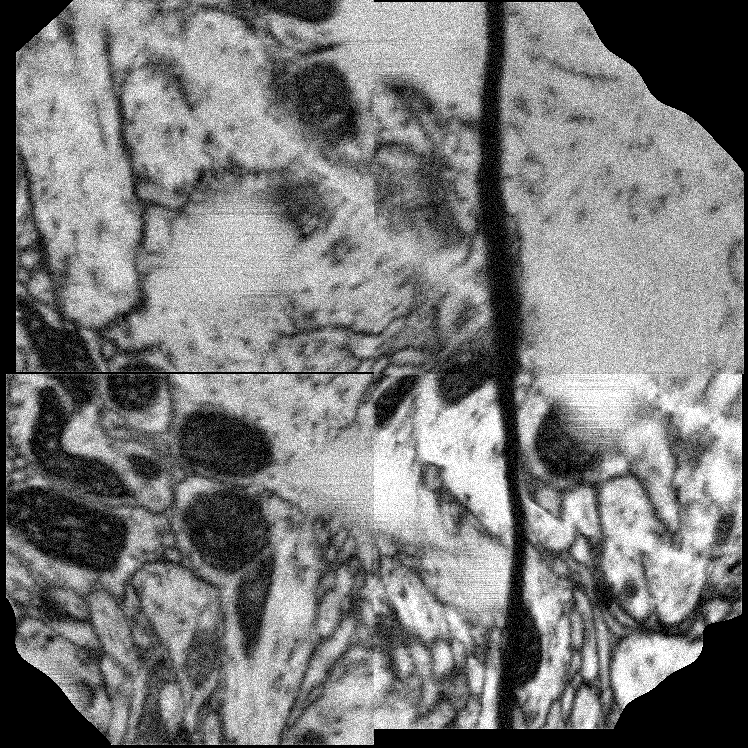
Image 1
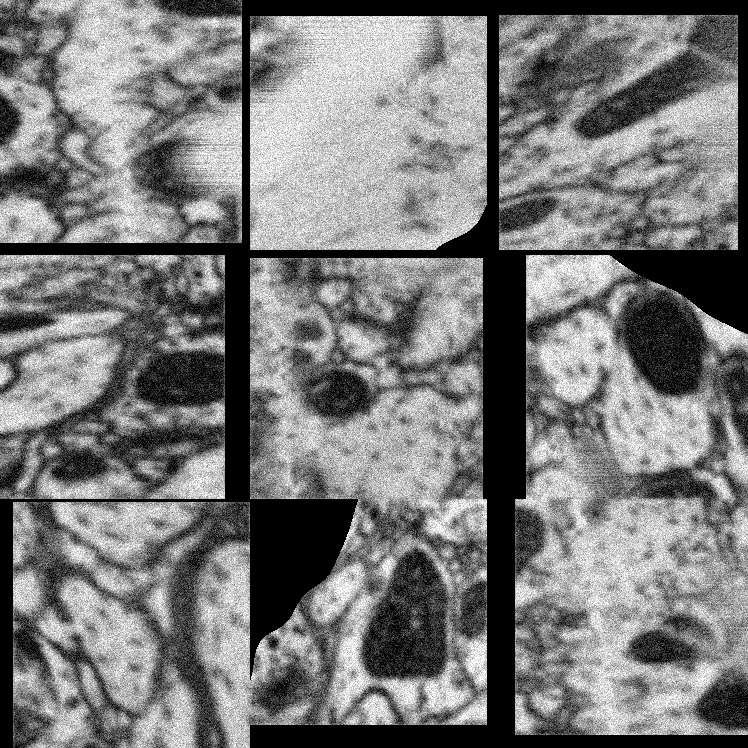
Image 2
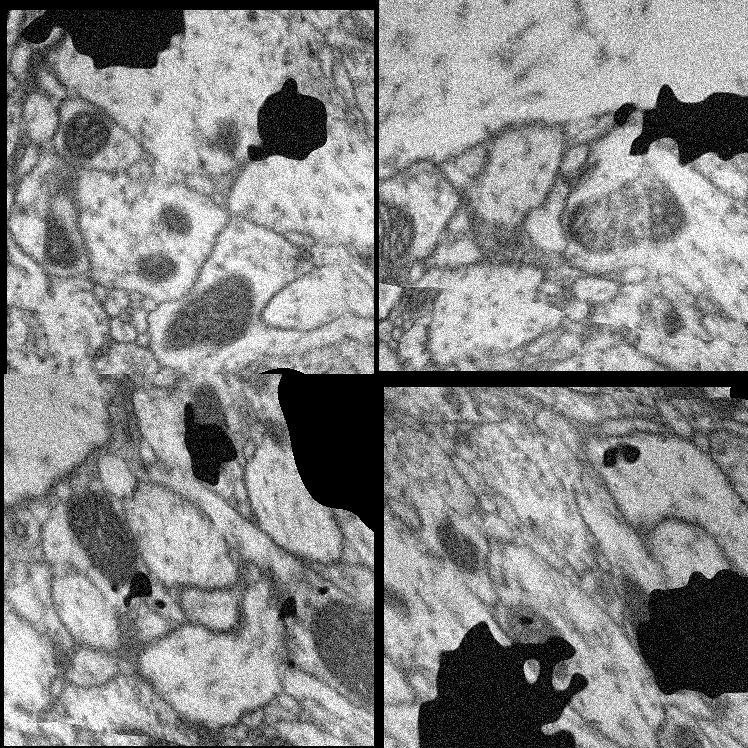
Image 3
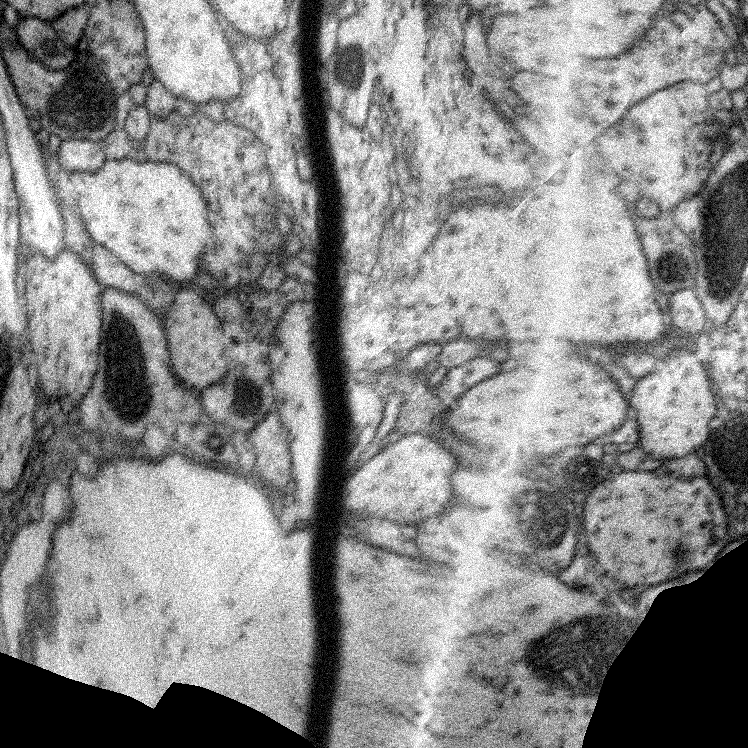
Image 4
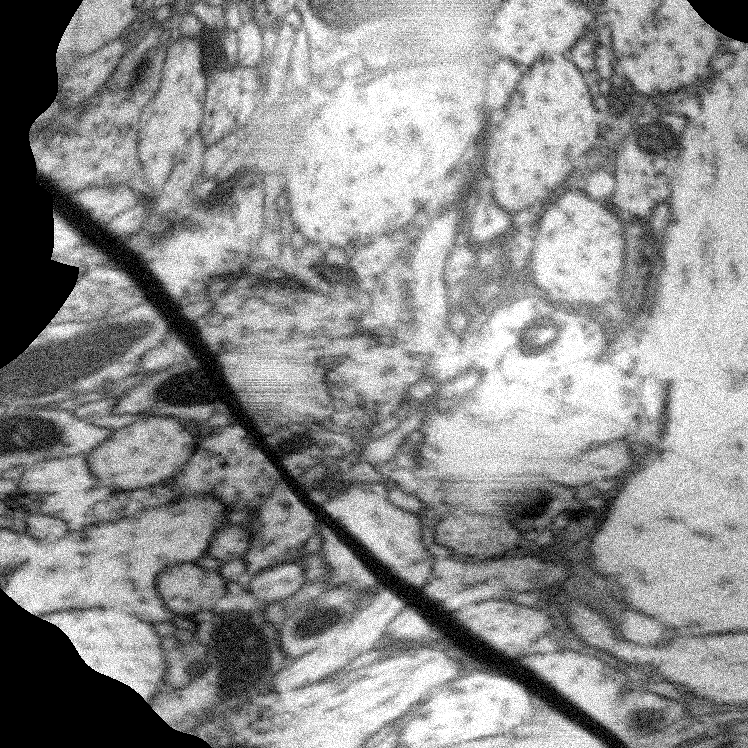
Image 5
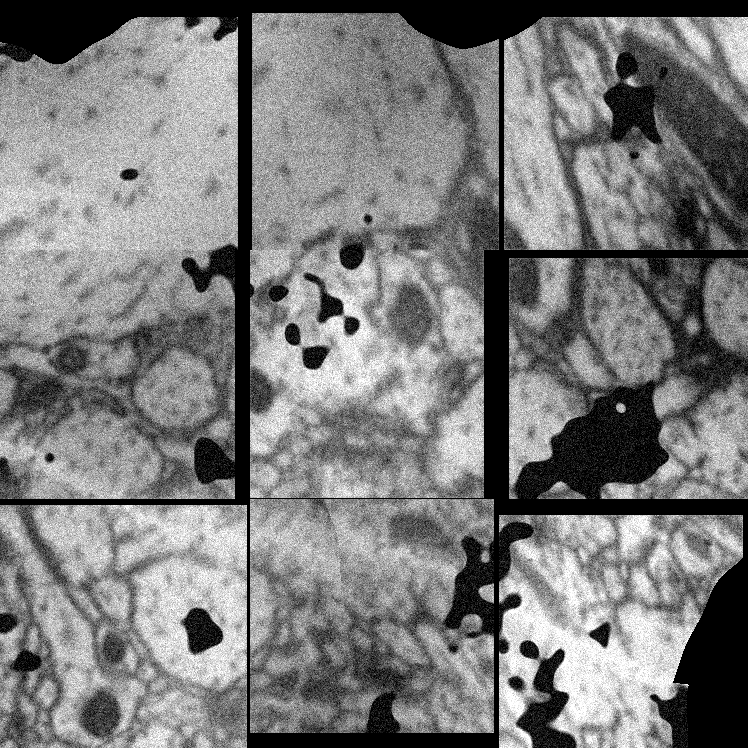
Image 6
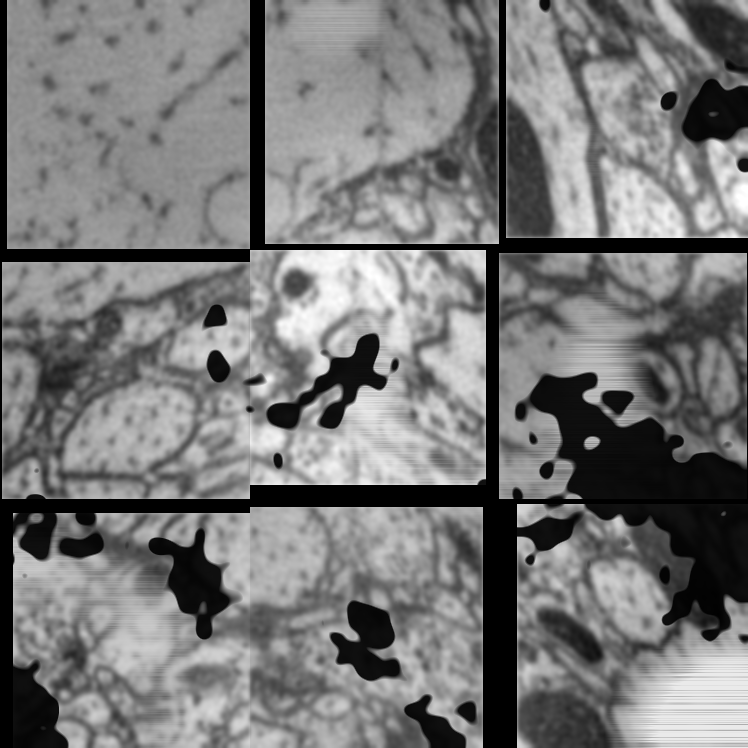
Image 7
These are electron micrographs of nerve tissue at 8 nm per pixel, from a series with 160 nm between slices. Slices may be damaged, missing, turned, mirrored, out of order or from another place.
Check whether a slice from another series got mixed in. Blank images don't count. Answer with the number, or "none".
none

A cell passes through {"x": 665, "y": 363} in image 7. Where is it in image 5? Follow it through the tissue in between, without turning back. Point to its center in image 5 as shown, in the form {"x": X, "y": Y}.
{"x": 274, "y": 584}

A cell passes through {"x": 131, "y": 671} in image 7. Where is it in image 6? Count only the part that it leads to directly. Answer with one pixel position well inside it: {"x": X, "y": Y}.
{"x": 90, "y": 709}

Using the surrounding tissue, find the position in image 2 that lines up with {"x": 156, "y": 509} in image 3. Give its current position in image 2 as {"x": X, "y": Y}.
{"x": 163, "y": 229}

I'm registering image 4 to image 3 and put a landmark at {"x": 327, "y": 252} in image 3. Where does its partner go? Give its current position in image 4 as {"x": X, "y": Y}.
{"x": 491, "y": 85}

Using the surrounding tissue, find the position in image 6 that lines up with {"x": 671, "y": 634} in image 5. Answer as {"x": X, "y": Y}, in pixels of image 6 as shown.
{"x": 512, "y": 127}

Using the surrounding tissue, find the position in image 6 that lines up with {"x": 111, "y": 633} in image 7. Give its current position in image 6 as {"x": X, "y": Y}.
{"x": 69, "y": 713}

